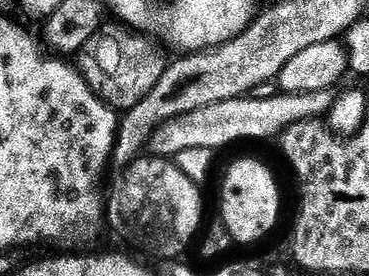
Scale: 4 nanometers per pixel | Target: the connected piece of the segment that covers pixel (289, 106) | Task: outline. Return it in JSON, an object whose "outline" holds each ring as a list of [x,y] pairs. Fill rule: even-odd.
{"outline":[[[330,90],[300,94],[278,93],[271,97],[244,96],[209,107],[191,111],[187,115],[169,120],[153,133],[147,149],[152,156],[174,158],[185,150],[207,148],[212,151],[219,147],[247,139],[271,139],[280,136],[282,130],[295,122],[312,120],[316,115],[328,114],[335,100]]]}

